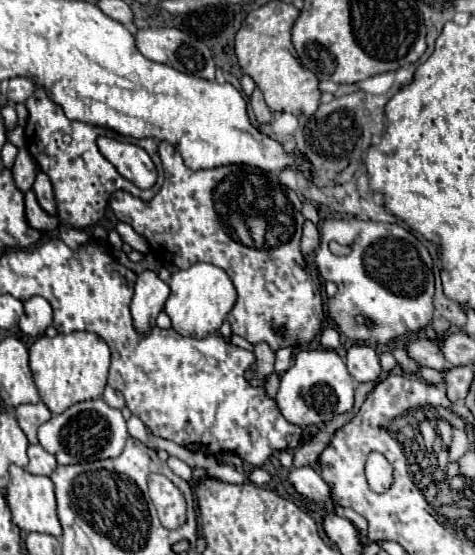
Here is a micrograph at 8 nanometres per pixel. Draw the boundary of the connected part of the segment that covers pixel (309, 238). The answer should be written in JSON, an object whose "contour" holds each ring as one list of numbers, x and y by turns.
{"contour":[[305,221,301,251,303,251,303,255,307,255,307,253,313,253,317,247,319,247,319,229,311,221]]}

